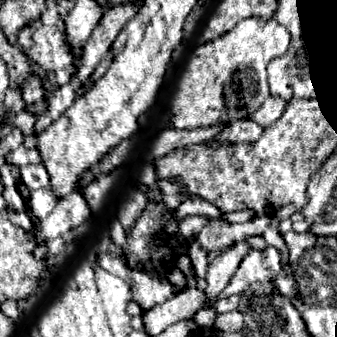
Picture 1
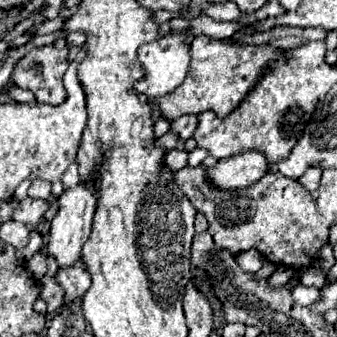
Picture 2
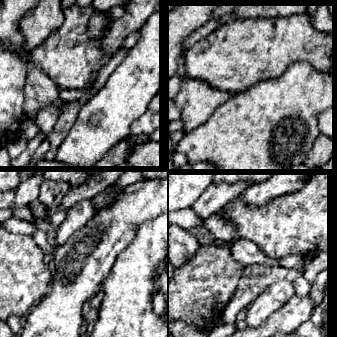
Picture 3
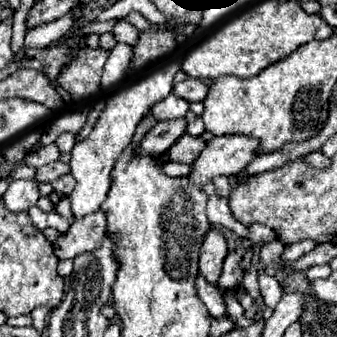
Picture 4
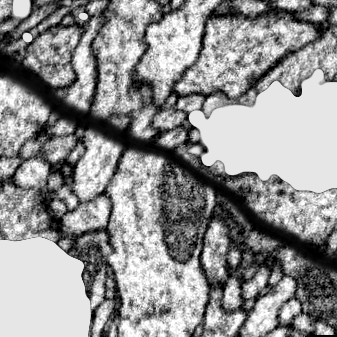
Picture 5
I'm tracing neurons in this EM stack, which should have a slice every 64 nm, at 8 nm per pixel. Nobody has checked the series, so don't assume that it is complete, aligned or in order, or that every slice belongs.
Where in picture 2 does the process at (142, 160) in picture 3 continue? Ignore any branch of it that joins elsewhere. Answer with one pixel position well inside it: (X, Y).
(278, 217)

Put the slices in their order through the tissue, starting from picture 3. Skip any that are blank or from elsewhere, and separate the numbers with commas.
3, 1, 4, 5, 2

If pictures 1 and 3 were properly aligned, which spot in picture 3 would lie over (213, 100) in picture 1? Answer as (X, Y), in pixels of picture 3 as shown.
(262, 144)

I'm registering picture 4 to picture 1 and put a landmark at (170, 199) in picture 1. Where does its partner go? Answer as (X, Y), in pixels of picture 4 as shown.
(248, 234)

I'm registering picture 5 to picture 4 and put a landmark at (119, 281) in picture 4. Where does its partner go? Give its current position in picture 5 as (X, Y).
(121, 253)

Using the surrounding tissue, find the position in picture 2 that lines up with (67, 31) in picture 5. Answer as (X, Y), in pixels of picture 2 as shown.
(59, 53)

